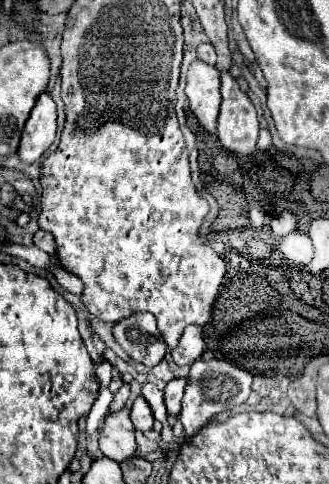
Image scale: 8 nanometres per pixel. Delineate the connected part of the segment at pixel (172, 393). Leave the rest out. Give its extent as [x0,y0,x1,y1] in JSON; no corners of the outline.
[164,379,186,415]

